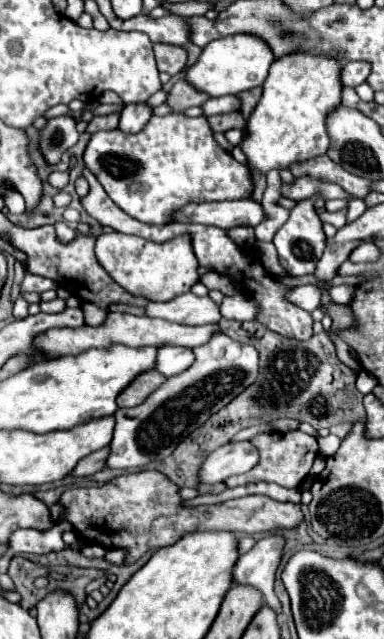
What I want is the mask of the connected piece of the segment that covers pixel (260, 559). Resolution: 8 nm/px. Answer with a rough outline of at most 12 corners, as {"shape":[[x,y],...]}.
{"shape":[[281,535],[259,539],[233,569],[235,583],[261,589],[277,615],[273,581],[283,555]]}

